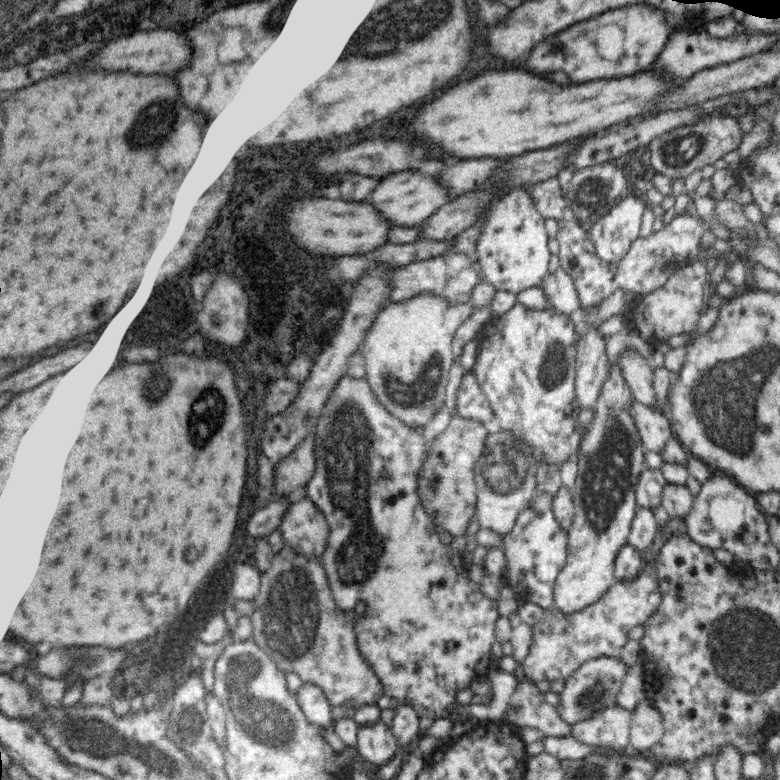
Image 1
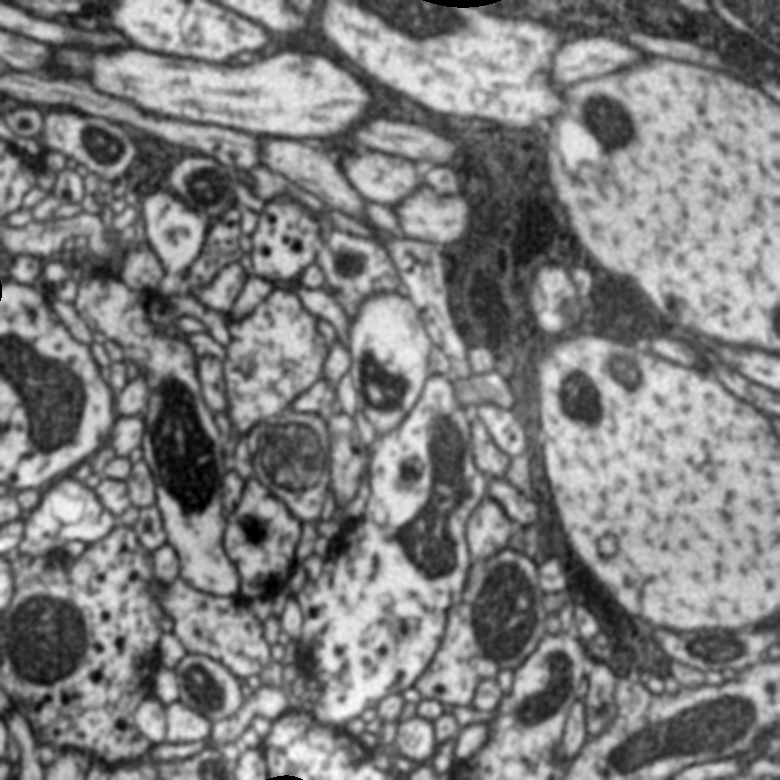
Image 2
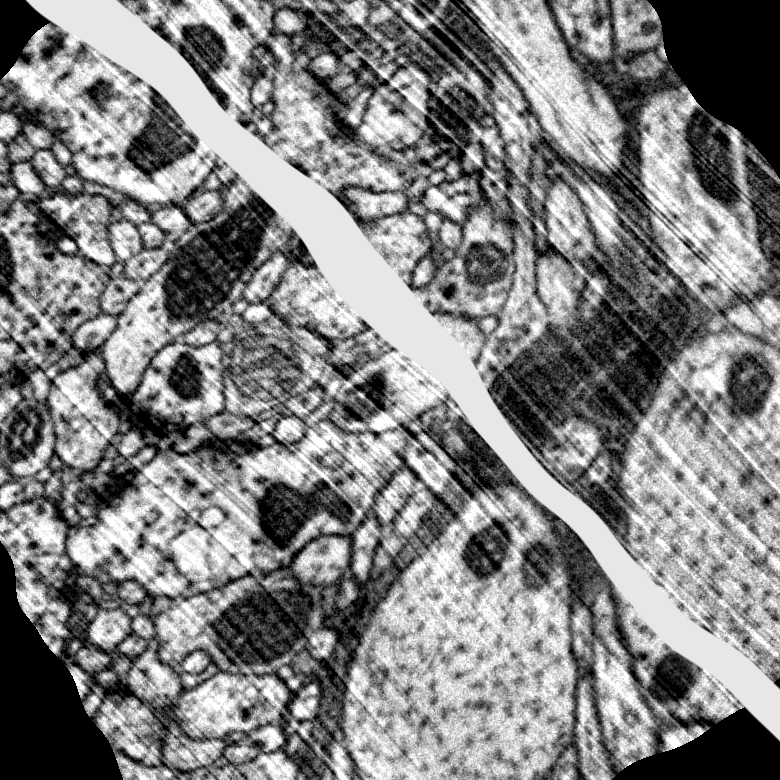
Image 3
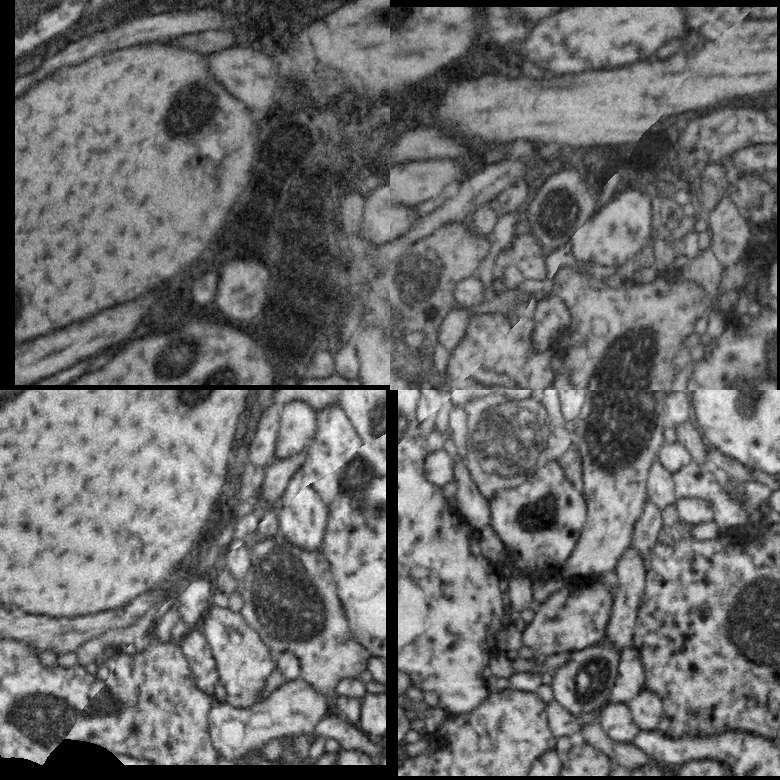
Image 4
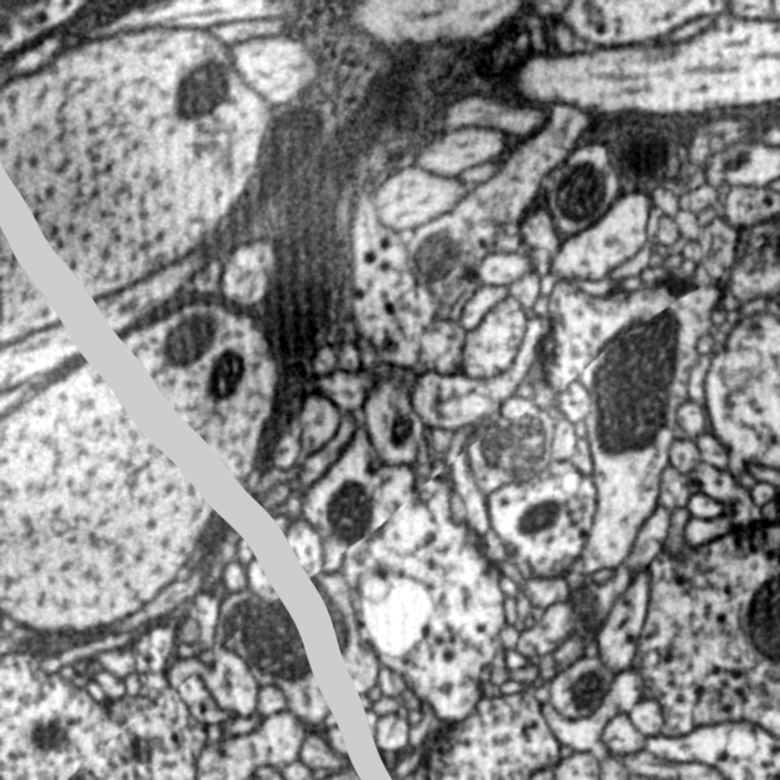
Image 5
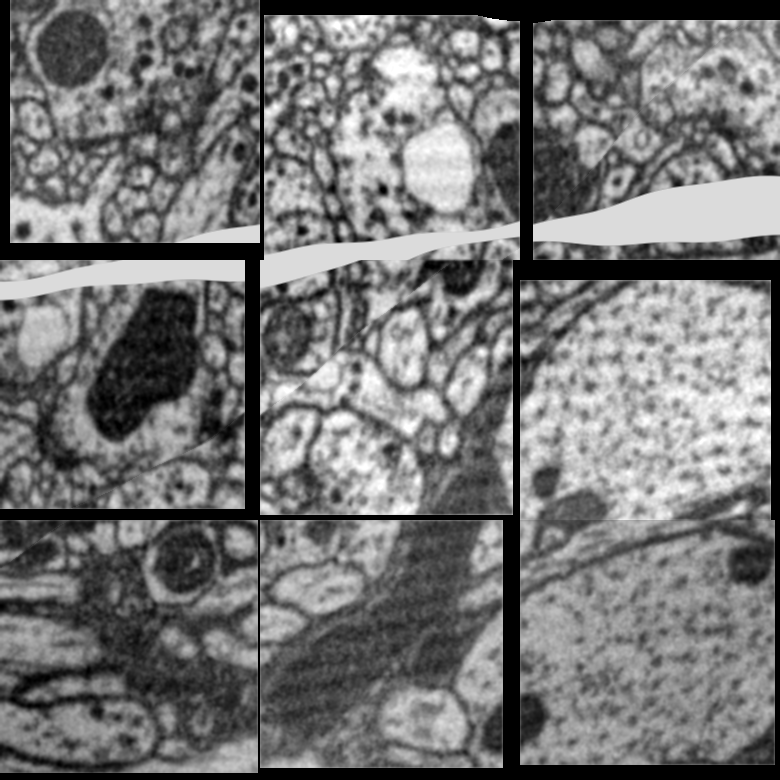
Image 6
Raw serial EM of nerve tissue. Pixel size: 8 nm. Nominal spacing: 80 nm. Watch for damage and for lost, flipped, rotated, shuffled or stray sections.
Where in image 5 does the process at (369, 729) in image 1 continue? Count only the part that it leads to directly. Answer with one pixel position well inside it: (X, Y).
(393, 733)

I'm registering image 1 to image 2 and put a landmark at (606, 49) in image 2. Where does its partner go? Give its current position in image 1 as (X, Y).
(162, 43)

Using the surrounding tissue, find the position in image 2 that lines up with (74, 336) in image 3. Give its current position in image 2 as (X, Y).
(157, 597)

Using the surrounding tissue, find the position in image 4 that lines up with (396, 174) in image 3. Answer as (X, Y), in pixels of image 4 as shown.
(565, 272)

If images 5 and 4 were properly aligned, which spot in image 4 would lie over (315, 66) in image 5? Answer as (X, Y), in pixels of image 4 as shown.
(306, 79)

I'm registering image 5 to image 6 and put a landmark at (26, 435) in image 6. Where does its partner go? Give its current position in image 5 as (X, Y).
(736, 282)

